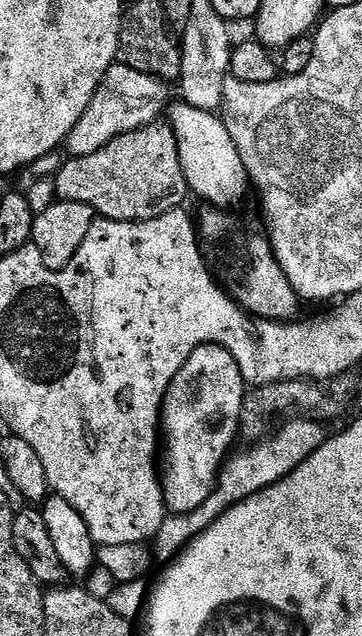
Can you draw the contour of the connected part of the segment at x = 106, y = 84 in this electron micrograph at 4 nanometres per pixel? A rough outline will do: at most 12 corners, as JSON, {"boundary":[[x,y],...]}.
{"boundary":[[122,63],[107,69],[64,150],[87,157],[158,122],[160,79]]}

